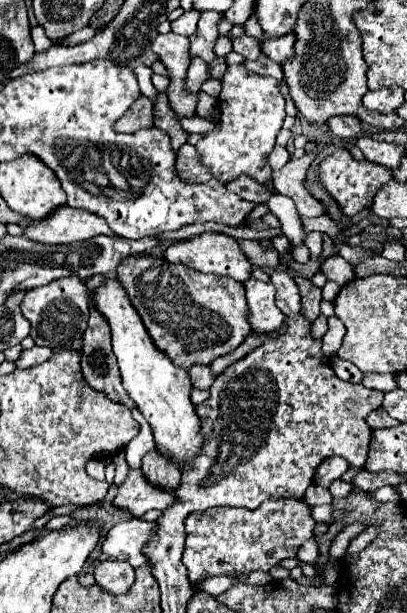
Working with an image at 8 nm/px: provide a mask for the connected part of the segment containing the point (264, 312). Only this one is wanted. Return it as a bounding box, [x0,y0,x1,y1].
[243,279,285,331]

